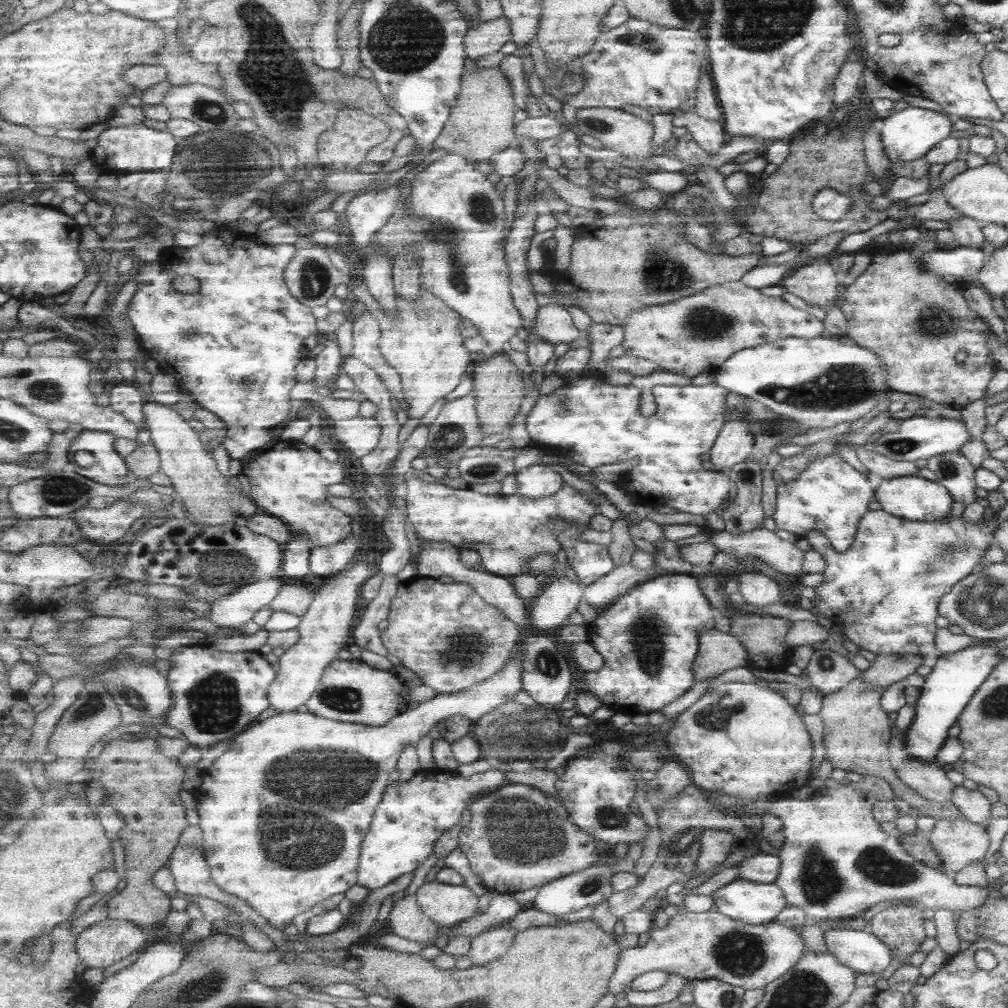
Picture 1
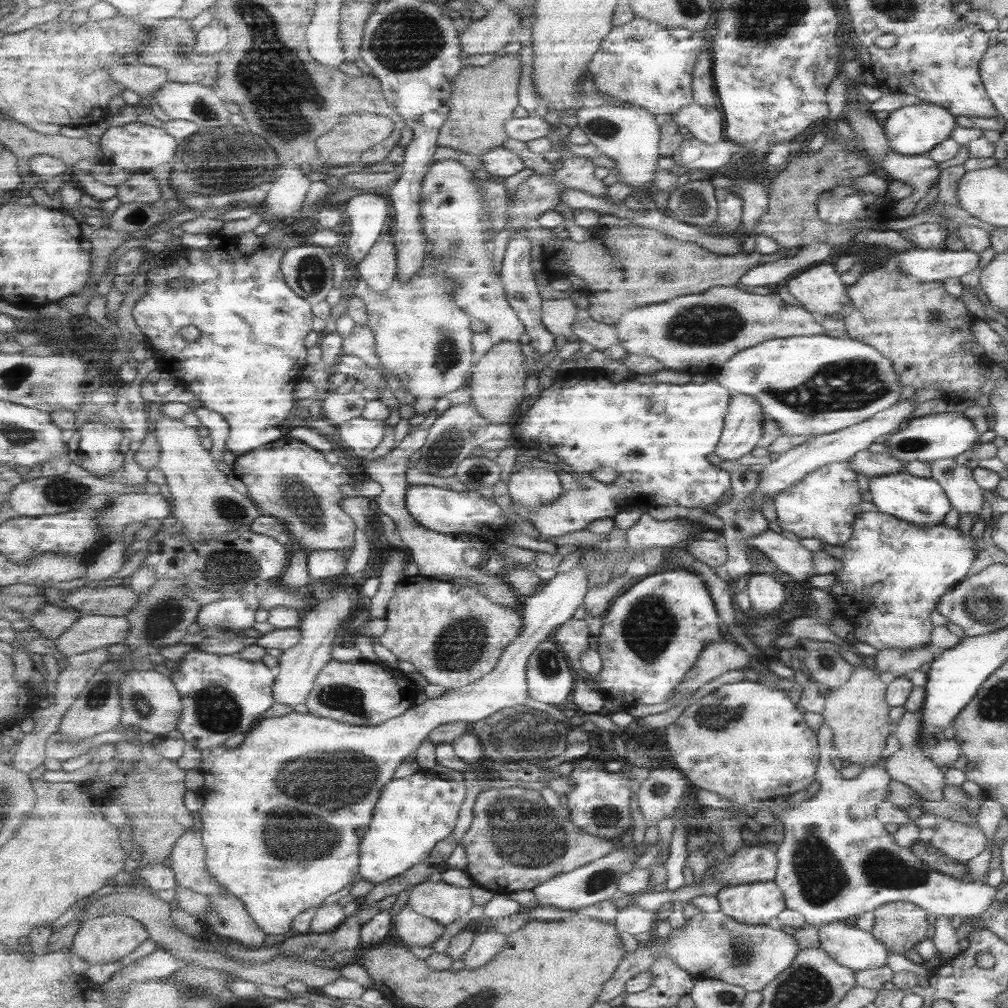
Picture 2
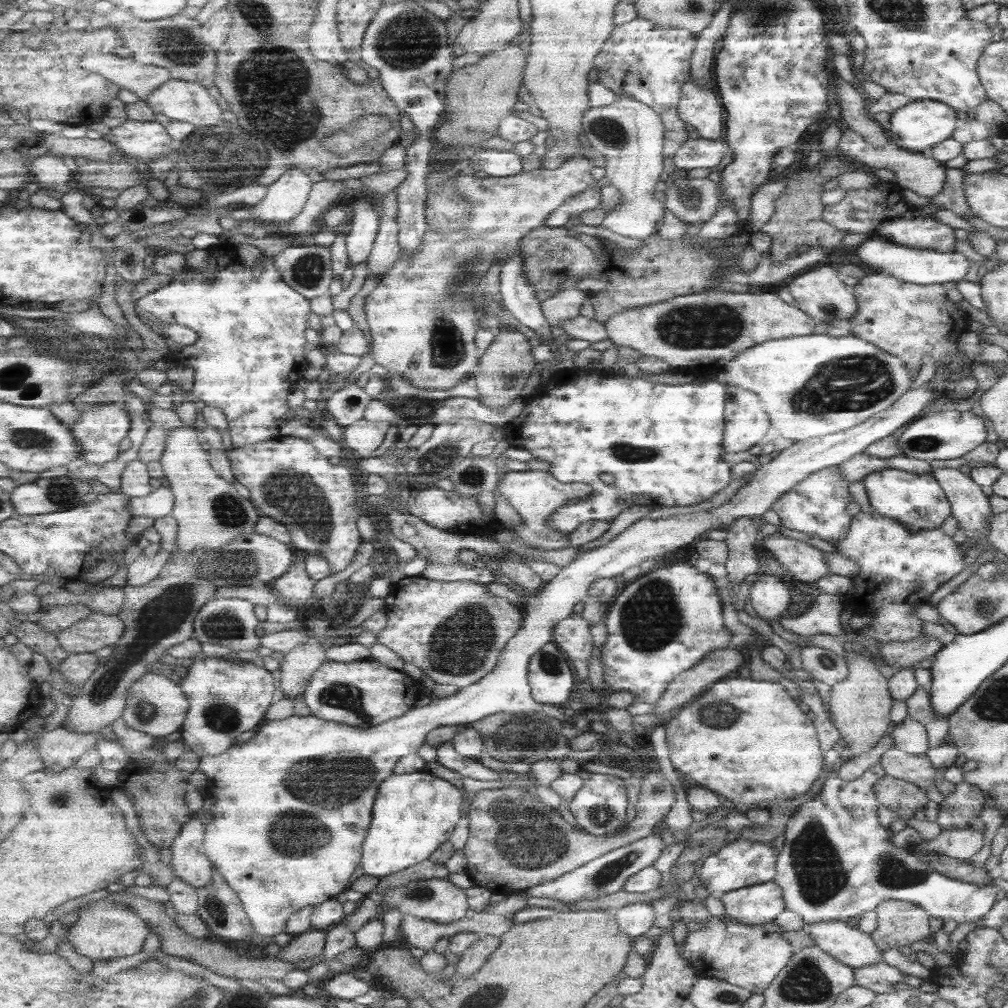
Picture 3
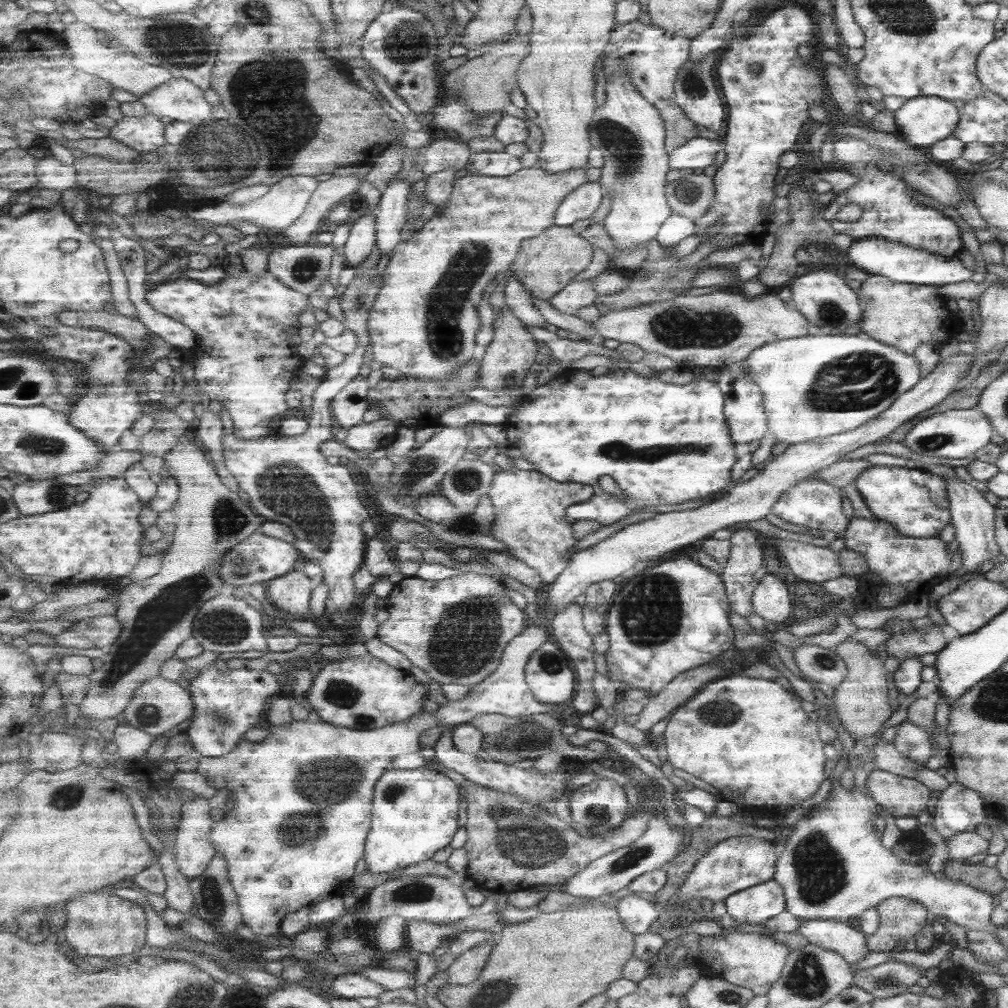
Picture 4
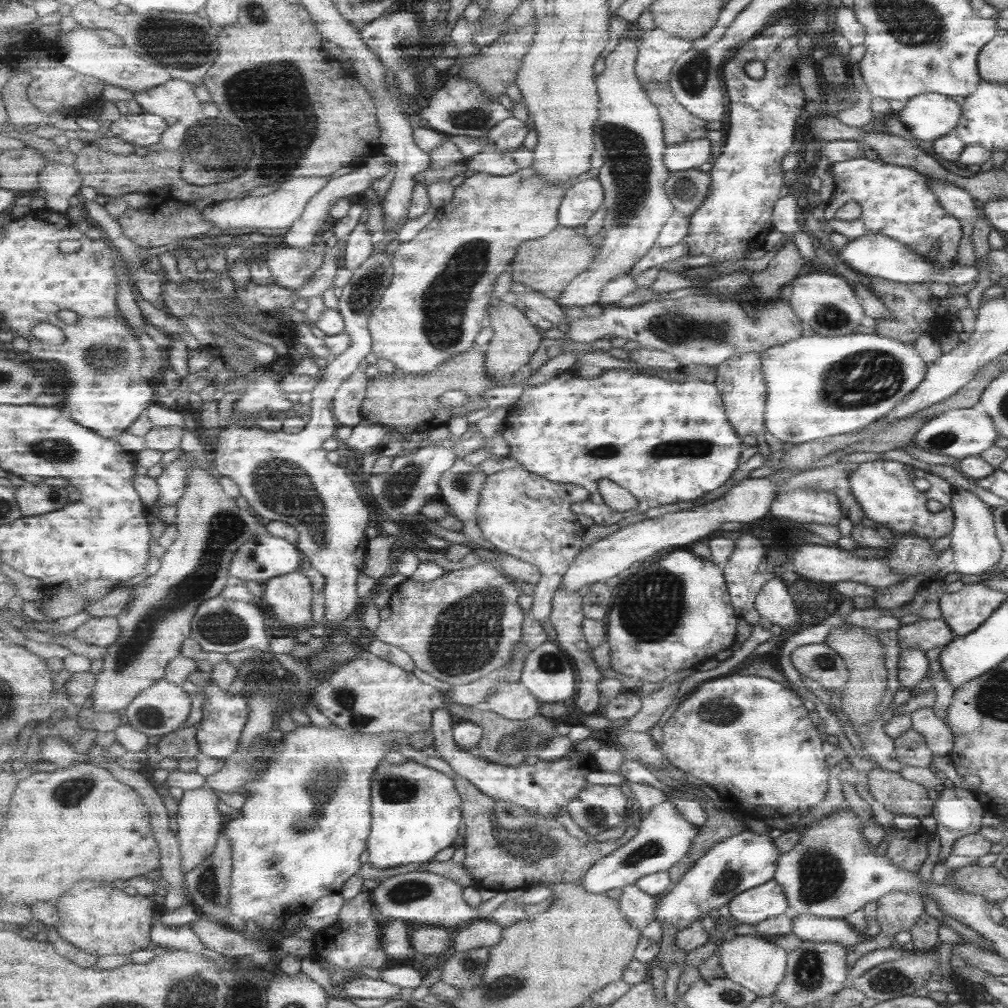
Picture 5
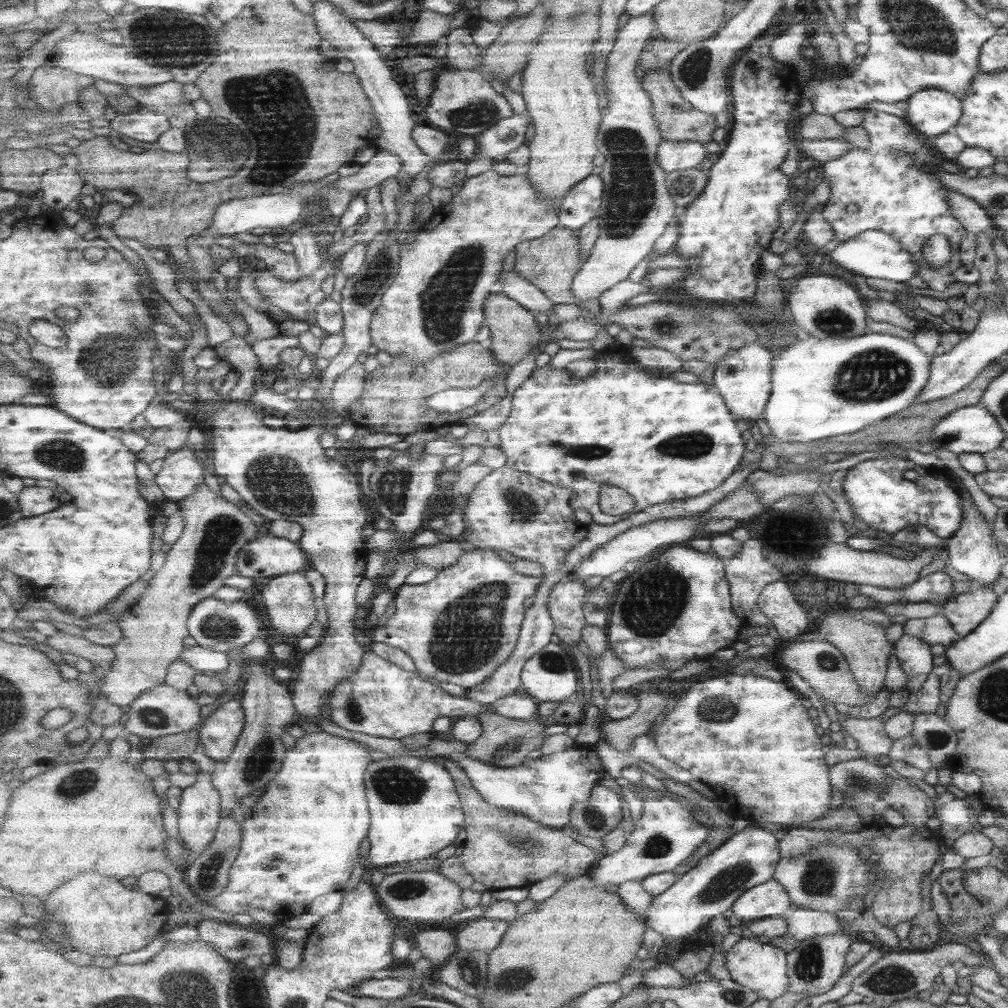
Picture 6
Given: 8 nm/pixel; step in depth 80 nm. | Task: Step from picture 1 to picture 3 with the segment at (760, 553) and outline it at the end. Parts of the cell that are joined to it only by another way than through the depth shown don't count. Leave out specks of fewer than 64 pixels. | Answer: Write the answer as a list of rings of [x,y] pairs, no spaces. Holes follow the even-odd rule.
[[[774,534],[761,540],[759,544],[771,552],[781,566],[790,570],[797,580],[817,583],[820,578],[829,574],[824,552],[813,548],[807,542]]]

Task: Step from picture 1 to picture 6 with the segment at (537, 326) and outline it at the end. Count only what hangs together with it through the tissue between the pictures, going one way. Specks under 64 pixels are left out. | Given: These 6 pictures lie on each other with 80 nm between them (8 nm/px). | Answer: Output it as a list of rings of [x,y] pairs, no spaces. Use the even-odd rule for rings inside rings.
[[[653,10],[632,16],[618,32],[615,47],[607,57],[602,91],[610,103],[602,109],[602,126],[598,136],[598,147],[605,156],[599,175],[606,185],[606,195],[598,212],[601,221],[599,238],[571,286],[578,301],[598,299],[603,292],[627,280],[654,251],[657,239],[665,234],[679,209],[666,183],[668,173],[658,163],[658,146],[663,138],[654,117],[650,93],[637,78],[643,48],[655,29]]]

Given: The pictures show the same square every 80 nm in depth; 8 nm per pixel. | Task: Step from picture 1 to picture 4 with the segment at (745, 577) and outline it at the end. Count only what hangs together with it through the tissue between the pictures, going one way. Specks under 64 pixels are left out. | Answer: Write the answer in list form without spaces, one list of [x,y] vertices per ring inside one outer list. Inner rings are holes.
[[[766,574],[753,595],[754,612],[775,625],[788,622],[793,614],[793,597],[781,578]]]

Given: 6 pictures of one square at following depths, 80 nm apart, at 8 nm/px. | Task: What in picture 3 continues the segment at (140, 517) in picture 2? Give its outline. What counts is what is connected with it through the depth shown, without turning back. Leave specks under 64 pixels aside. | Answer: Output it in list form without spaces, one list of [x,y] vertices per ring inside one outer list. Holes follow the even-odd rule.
[[[162,482],[161,486],[154,489],[149,496],[132,498],[132,513],[134,516],[146,516],[156,521],[158,518],[172,514],[174,500],[173,489],[167,484],[163,485]]]

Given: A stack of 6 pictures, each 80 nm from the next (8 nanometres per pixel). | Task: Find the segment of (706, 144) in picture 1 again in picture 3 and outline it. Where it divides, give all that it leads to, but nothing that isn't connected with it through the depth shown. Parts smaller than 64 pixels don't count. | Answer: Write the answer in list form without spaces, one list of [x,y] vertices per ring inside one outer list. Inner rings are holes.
[[[691,75],[685,82],[683,93],[685,95],[676,108],[679,116],[689,126],[693,126],[701,138],[709,140],[721,138],[727,122],[726,110],[717,93],[715,82],[700,85]]]

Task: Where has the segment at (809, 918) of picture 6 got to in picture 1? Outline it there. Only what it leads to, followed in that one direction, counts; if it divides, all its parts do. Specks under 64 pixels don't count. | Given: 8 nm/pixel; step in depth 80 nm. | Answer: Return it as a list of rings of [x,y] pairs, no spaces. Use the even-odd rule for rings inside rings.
[[[843,928],[824,929],[823,941],[827,953],[859,974],[871,973],[879,976],[892,959],[889,948],[867,929],[860,931]]]

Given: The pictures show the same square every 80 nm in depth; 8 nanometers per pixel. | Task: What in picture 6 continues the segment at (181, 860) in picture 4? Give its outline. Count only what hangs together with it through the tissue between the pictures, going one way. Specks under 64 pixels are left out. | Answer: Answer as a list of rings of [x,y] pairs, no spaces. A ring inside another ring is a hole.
[[[201,770],[198,772],[198,779],[193,786],[182,789],[181,801],[178,816],[179,840],[185,843],[189,849],[190,855],[184,862],[185,869],[193,864],[197,857],[207,848],[207,845],[214,839],[218,831],[219,823],[222,821],[222,797],[218,788],[215,788],[212,780],[212,773],[206,773]]]

